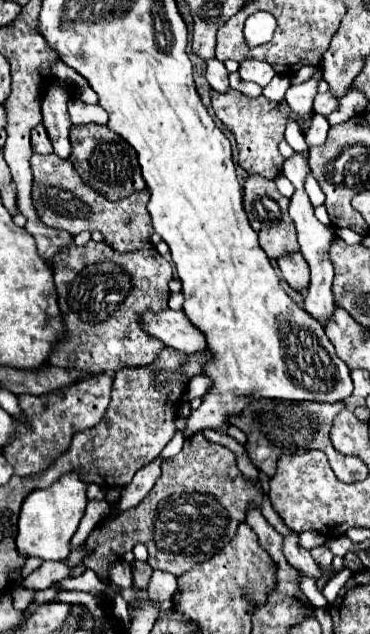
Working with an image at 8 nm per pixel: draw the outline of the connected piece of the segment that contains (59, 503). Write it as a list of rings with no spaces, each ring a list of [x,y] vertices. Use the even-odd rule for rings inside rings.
[[[80,471],[64,473],[56,483],[46,489],[34,489],[22,503],[18,519],[16,547],[24,557],[40,557],[62,561],[70,555],[70,539],[80,525],[80,519],[86,509],[86,489]]]

